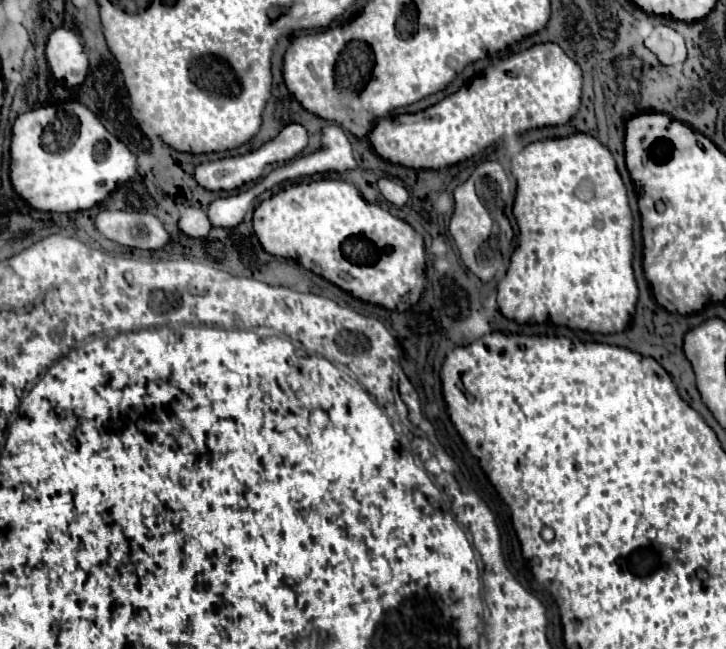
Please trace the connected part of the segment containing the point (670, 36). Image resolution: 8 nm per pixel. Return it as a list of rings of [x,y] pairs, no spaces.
[[[667,25],[653,27],[651,35],[645,39],[645,47],[649,51],[653,51],[663,65],[683,63],[685,57],[687,57],[683,37],[675,29],[671,29]]]

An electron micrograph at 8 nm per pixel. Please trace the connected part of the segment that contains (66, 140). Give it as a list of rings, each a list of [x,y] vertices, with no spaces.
[[[79,99],[27,111],[13,123],[11,183],[39,211],[83,211],[101,203],[137,171],[135,155]]]

